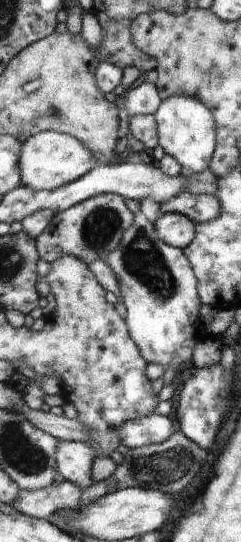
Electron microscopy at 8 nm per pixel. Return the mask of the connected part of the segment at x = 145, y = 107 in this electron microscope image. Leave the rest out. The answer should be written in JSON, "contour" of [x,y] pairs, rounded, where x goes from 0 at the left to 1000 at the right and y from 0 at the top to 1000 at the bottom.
{"contour":[[[568,151],[556,162],[523,168],[523,175],[502,179],[502,172],[452,170],[448,186],[465,190],[506,190],[523,197],[535,212],[606,212],[647,208],[664,197],[664,177],[635,153]]]}

